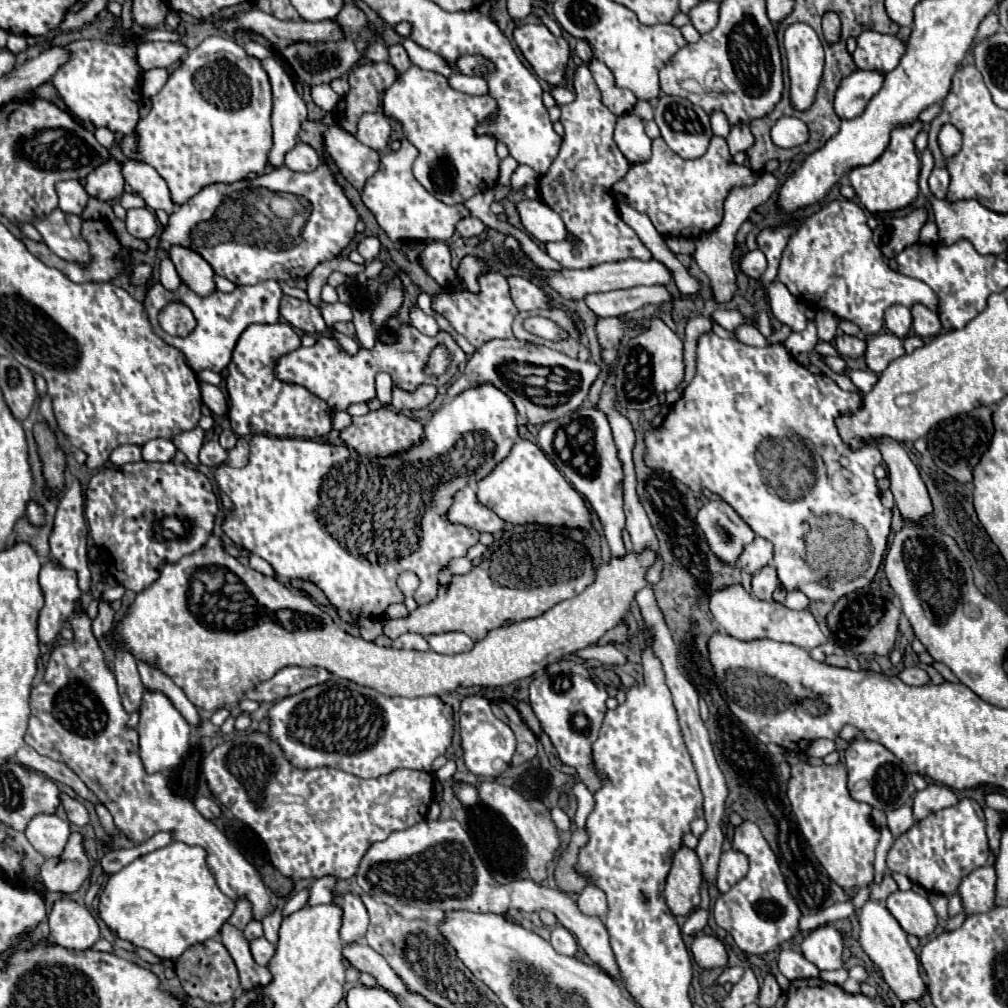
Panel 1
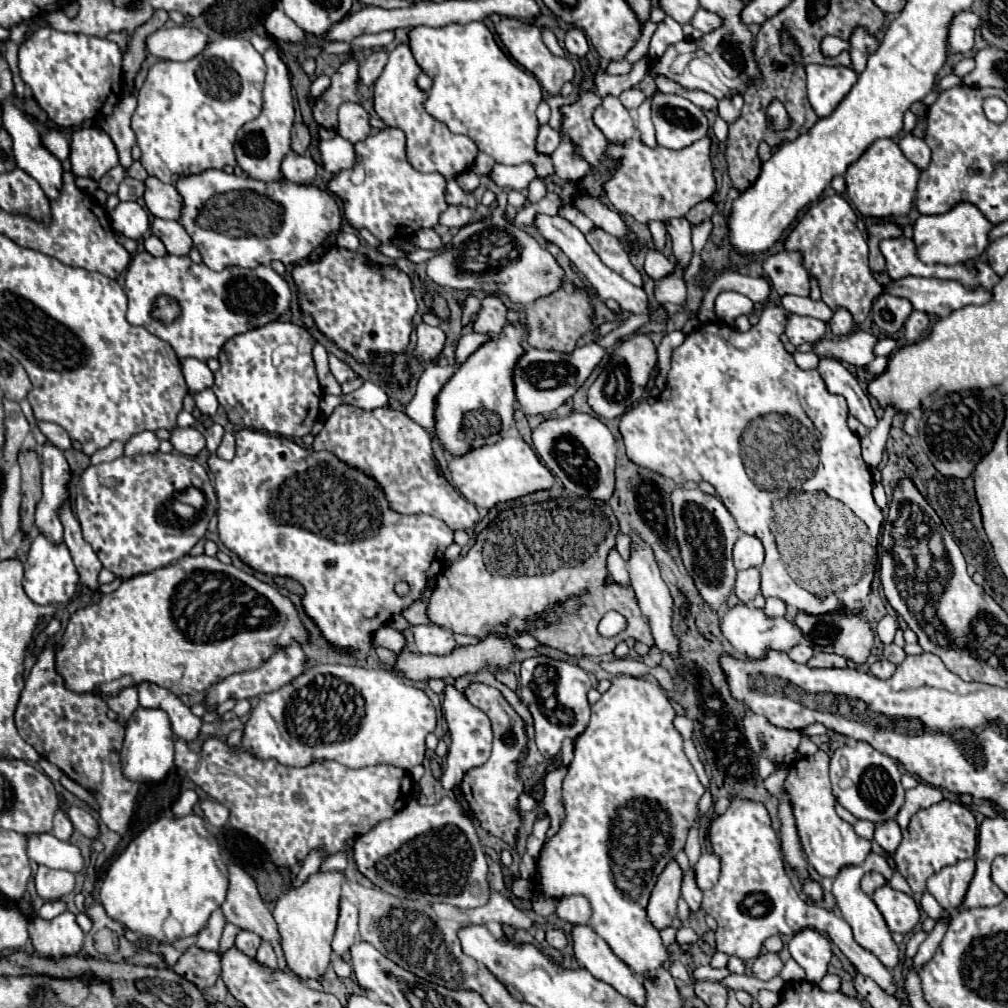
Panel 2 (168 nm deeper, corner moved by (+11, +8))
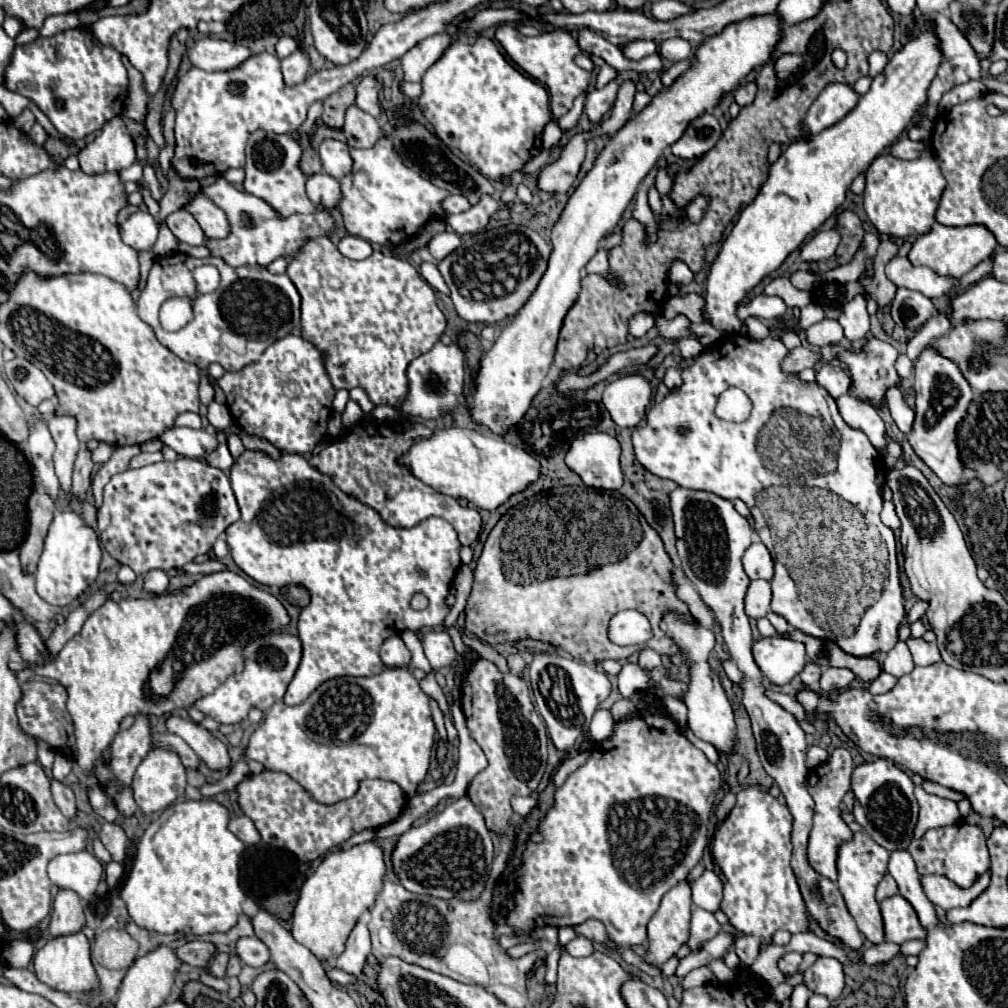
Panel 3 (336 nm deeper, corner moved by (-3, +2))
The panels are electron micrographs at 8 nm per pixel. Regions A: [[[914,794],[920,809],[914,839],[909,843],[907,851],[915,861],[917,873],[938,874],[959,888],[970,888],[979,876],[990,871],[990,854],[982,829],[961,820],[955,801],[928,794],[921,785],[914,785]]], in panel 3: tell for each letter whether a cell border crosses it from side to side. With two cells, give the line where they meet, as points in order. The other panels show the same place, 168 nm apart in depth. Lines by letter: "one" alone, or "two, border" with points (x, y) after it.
A: two, border (961, 821), (931, 828), (920, 837), (914, 839)

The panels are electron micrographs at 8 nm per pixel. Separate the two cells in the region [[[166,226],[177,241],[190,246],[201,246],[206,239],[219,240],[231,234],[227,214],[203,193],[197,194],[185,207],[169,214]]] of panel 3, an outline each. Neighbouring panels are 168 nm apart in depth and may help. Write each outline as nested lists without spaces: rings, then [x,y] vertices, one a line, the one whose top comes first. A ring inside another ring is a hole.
[[[197,194],[195,198],[192,198],[192,202],[185,205],[184,208],[199,223],[206,239],[219,240],[227,238],[231,234],[231,226],[227,214],[220,206],[216,206],[215,202],[207,198],[205,194]]]
[[[179,208],[166,218],[166,226],[173,232],[177,241],[190,246],[201,246],[206,243],[206,236],[194,216],[186,208]]]

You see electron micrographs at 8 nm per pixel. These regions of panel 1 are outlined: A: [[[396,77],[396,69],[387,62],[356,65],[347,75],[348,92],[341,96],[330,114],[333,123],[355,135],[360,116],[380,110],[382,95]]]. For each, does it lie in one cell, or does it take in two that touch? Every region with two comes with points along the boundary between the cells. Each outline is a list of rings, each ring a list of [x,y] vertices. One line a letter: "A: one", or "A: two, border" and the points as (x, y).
A: one

